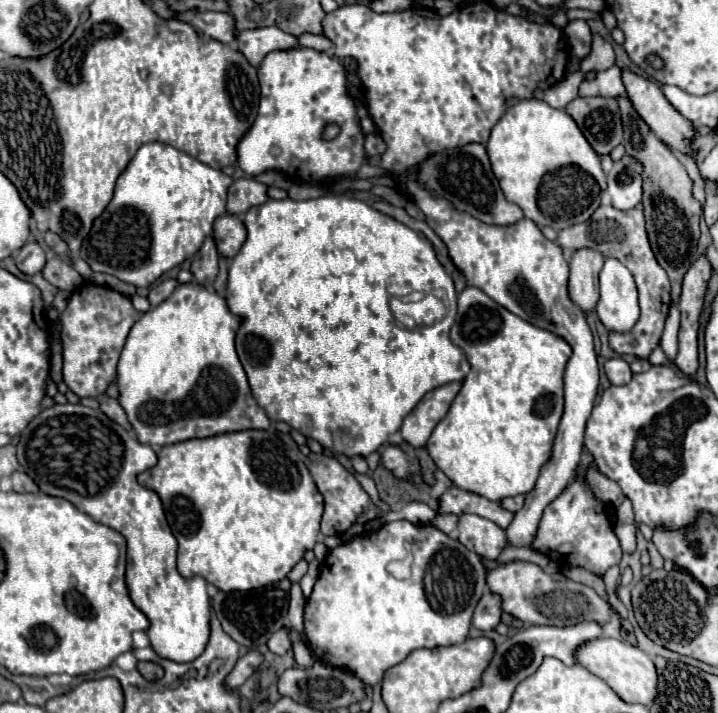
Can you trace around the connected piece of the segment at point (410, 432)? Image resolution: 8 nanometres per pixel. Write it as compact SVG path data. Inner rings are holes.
M448 383L442 387L436 387L434 391L426 393L422 397L422 403L414 407L410 415L406 415L402 423L402 437L406 443L410 443L414 449L424 447L432 429L436 423L448 413L448 407L452 405L452 399L458 395L462 383Z

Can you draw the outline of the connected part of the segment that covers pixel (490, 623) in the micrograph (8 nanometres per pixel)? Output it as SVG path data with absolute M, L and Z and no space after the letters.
M486 591L480 599L480 603L476 605L476 611L474 611L474 617L472 617L472 625L480 631L492 631L498 623L500 623L500 615L502 615L502 609L500 609L500 597Z

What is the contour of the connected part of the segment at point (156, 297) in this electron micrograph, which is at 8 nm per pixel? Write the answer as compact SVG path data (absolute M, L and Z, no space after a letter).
M168 279L168 281L164 281L164 283L156 285L156 287L152 287L150 293L148 293L148 301L150 301L150 305L156 307L156 305L160 305L164 299L168 299L168 295L174 291L176 285L178 285L176 279Z

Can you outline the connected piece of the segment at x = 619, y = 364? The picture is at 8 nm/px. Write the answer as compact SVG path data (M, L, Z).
M614 357L610 359L606 365L606 375L610 379L612 385L626 385L630 379L632 379L632 371L630 371L630 365L622 359L622 357Z

